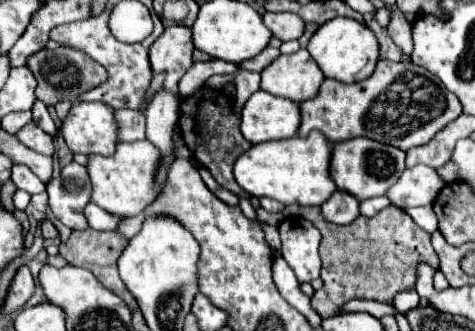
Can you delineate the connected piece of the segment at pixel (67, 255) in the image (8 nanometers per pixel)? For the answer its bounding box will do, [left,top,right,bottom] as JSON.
[59,227,137,311]

